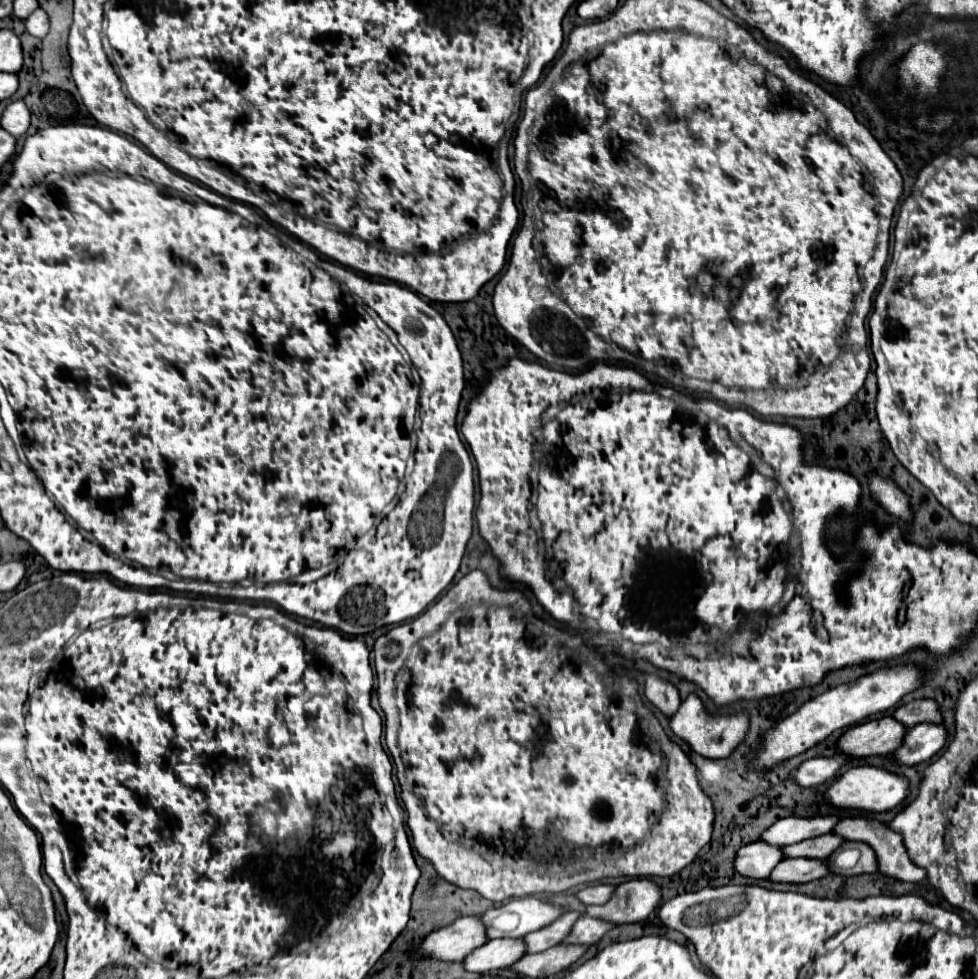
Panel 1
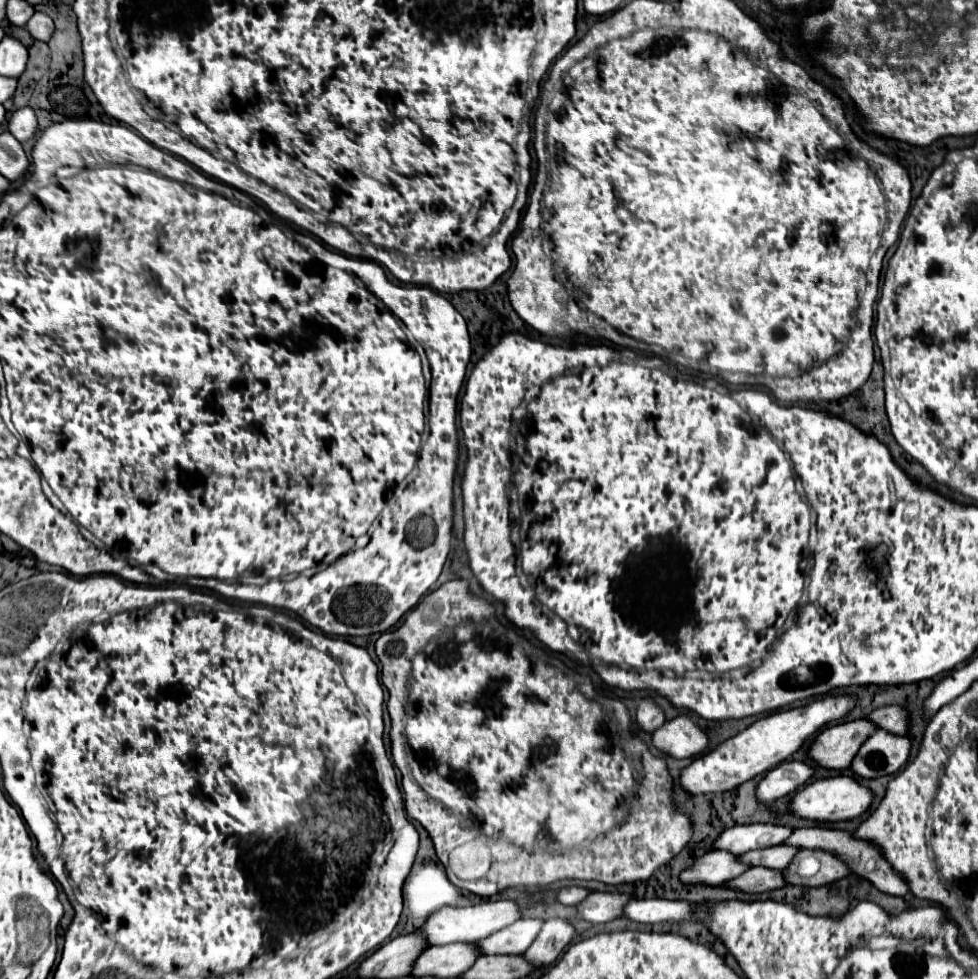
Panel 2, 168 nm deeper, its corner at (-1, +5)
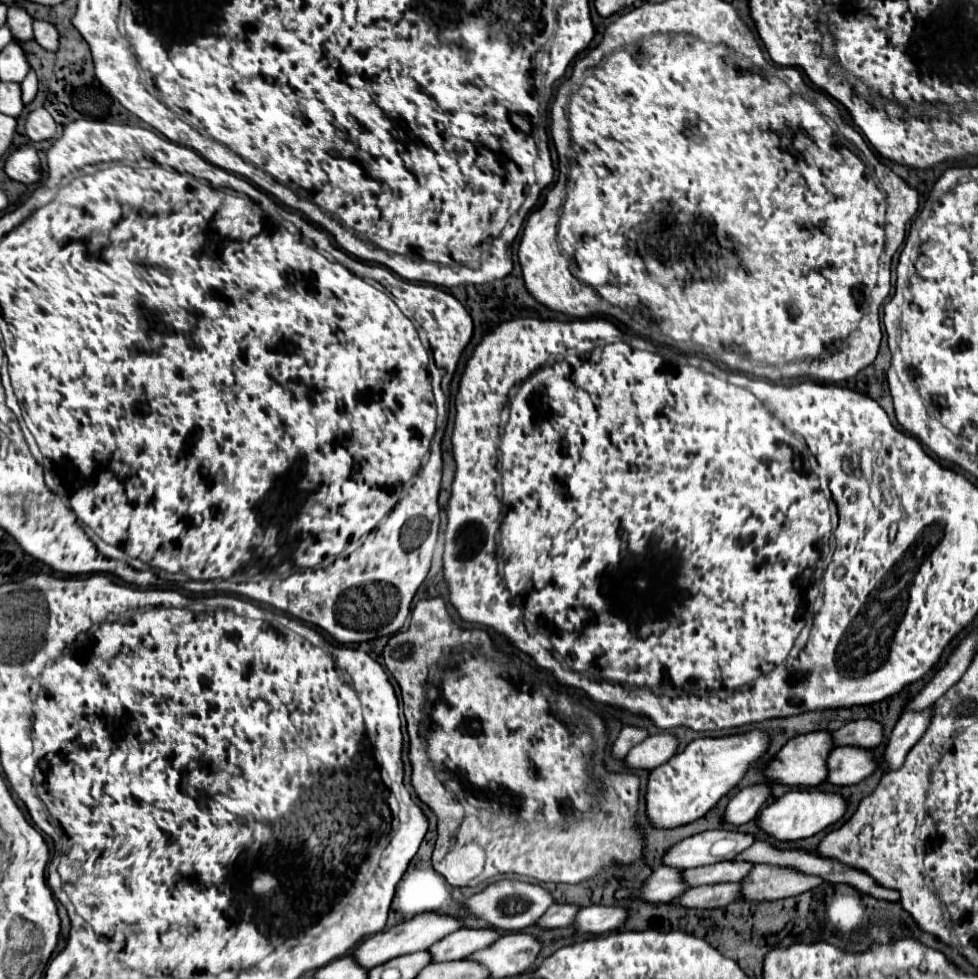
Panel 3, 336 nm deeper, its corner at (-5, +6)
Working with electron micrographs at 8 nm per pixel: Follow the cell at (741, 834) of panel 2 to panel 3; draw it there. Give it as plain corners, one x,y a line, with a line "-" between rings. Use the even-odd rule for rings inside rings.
723,828
709,830
677,842
663,854
661,862
663,866
673,866
681,870
697,868
705,864
717,864
723,860
731,860
741,850
749,848
753,842
755,838
751,834
731,832

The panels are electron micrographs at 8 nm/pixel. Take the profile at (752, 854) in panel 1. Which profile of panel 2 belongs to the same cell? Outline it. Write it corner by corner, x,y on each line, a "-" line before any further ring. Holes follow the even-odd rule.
711,851
697,859
697,863
691,869
685,869
679,877
683,883
695,885
723,885
727,881
733,881
735,877
743,875
747,869
751,869
749,863
741,861
735,853
723,853
723,851

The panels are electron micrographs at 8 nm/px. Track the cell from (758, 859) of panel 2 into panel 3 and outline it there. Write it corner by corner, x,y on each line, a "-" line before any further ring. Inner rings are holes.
719,862
711,866
701,866
693,870
685,870
681,874
687,886
707,886
707,884
721,884
721,882
739,882
753,864
739,864
739,862

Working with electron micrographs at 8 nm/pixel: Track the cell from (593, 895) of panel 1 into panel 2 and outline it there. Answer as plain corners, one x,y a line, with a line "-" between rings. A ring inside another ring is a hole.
571,885
571,887
565,887
557,893
557,899
563,903
563,905
579,905
579,901
583,901
583,897
587,897
591,891
585,889
585,887
579,887
579,885

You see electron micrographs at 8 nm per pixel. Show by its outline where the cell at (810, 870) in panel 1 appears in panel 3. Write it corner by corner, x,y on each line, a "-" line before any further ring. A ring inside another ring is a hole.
713,884
713,886
697,886
677,896
671,904
683,904
683,908
723,908
731,904
739,896
739,884

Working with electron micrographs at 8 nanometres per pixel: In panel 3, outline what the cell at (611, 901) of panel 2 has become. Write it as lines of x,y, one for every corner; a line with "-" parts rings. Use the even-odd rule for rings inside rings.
553,904
551,908
547,908
547,912
535,920
535,926
541,930
553,930
553,928
563,928
563,926
571,926
575,912
579,908
571,906
571,904

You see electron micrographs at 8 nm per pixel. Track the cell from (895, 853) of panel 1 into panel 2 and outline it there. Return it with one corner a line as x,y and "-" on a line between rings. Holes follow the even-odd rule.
807,827
807,829
797,829
785,843
801,847
801,849
825,849
825,851
835,853
837,857
847,861
847,865
851,867
853,873
857,873
863,879
869,879
883,893
905,895
909,891
903,877
899,877
899,873
895,873
895,869
891,869
891,865
887,865
887,859
883,857
883,853
879,853
879,849
875,849
875,845
871,845
869,841
859,841
849,831
829,829
829,827

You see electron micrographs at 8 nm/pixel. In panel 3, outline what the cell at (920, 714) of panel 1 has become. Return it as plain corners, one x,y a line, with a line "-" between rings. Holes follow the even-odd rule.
855,720
835,730
833,746
857,746
857,748
877,748
883,742
883,728
873,720

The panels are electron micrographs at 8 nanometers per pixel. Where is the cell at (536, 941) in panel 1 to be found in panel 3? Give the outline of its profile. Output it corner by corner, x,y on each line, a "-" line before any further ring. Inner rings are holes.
481,928
481,930
459,930
451,936
445,936
445,940
437,940
427,948
431,954
431,962
447,962
447,960
461,960
467,954
485,948
487,944
495,942
501,934
493,928

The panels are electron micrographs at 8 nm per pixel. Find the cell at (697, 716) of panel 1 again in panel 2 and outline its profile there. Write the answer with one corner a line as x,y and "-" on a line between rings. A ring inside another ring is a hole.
681,713
671,721
665,721
653,733
653,745
677,759
697,757
707,751
709,735
693,721
689,713

